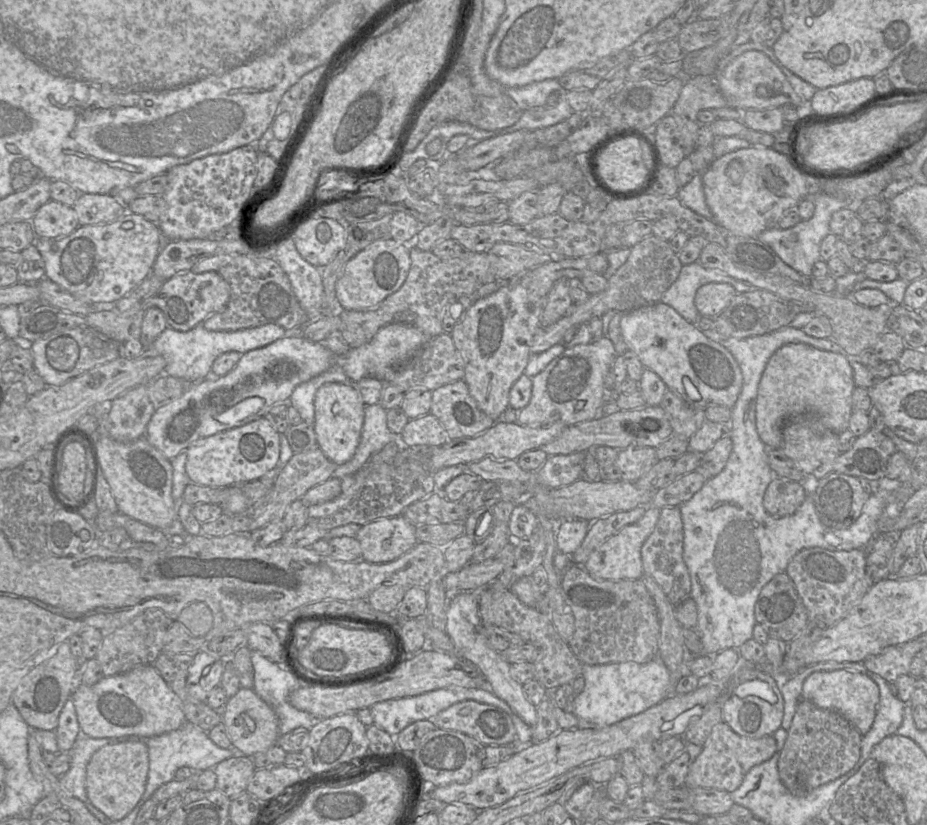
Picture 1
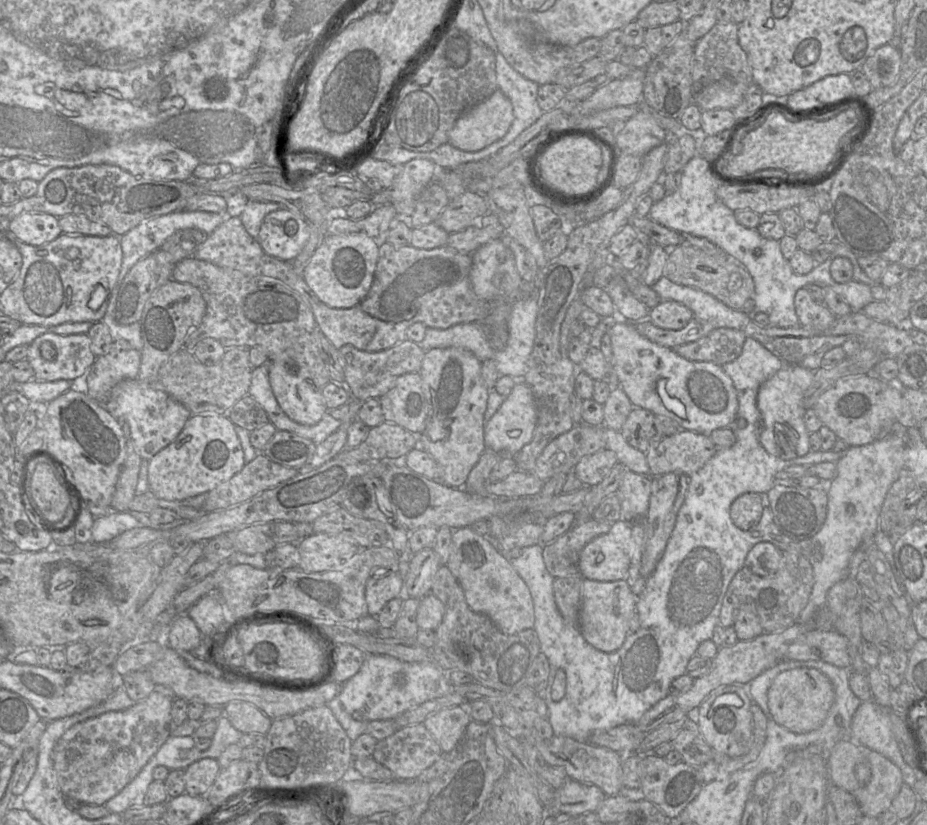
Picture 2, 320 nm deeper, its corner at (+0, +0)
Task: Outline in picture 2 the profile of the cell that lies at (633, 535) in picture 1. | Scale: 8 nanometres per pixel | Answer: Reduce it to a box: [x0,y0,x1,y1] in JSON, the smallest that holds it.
[580,520,633,581]

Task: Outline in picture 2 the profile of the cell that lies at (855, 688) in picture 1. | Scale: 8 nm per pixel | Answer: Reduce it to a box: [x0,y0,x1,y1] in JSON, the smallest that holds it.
[768,668,834,733]

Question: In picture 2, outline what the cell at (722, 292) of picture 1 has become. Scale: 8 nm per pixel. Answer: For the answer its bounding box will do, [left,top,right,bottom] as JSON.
[645,300,692,330]

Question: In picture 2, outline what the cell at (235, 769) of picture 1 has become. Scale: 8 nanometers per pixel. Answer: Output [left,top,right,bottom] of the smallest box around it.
[184,758,221,796]

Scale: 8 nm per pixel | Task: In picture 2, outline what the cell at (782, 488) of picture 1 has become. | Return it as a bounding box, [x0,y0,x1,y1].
[730,493,766,531]

